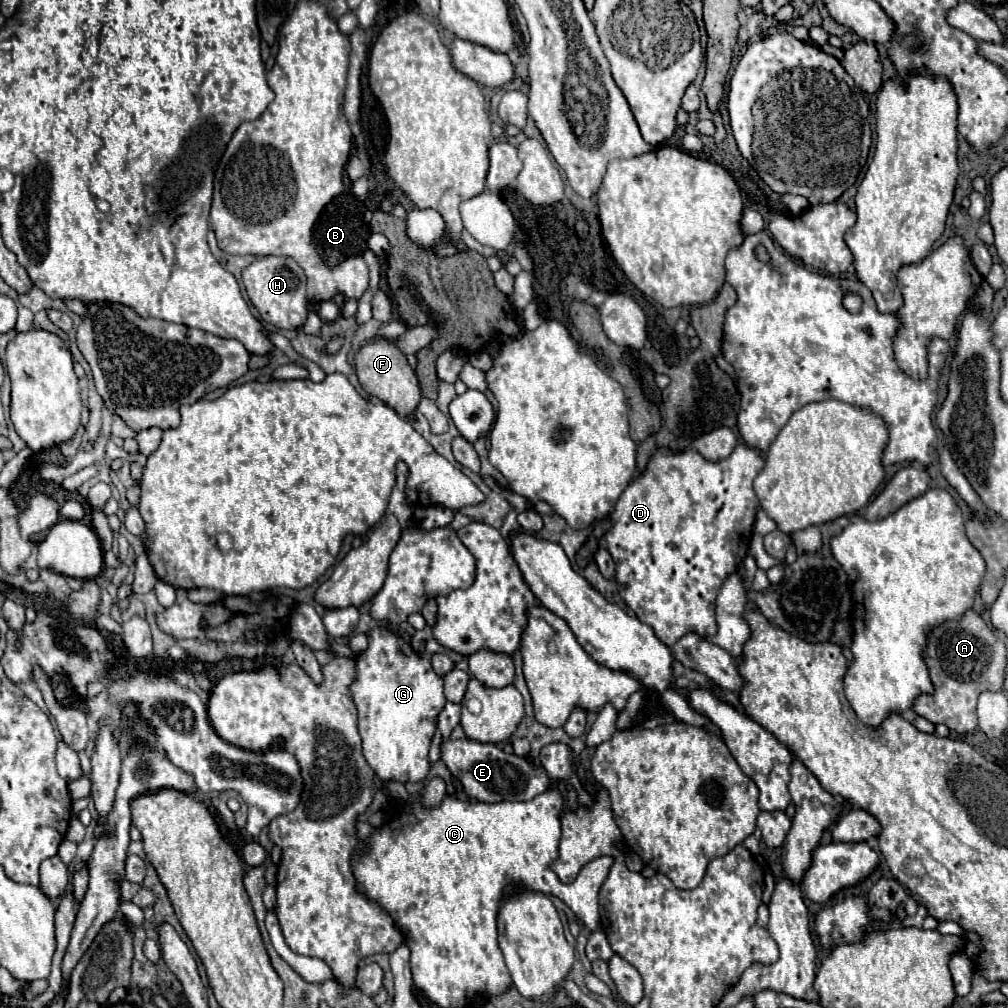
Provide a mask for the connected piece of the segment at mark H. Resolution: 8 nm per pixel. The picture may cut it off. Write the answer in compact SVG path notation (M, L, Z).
M257 257L247 269L243 269L243 285L247 291L249 301L259 311L261 319L277 329L293 331L301 327L307 319L307 297L305 297L305 283L307 277L297 261L291 257Z

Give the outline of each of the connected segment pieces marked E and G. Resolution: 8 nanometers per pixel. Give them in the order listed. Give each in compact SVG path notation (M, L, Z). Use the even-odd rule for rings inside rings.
M445 739L441 745L441 759L449 771L463 783L469 797L483 803L499 801L531 801L539 793L551 789L551 779L541 765L535 765L519 755L507 755L493 743L479 743L471 739Z
M373 627L367 631L369 647L361 651L355 661L355 681L349 685L355 707L357 707L357 725L363 739L363 755L371 769L381 781L401 781L417 783L425 781L431 771L429 747L437 729L437 715L447 703L443 695L443 679L431 669L431 661L413 651L413 647L395 631L385 627Z

